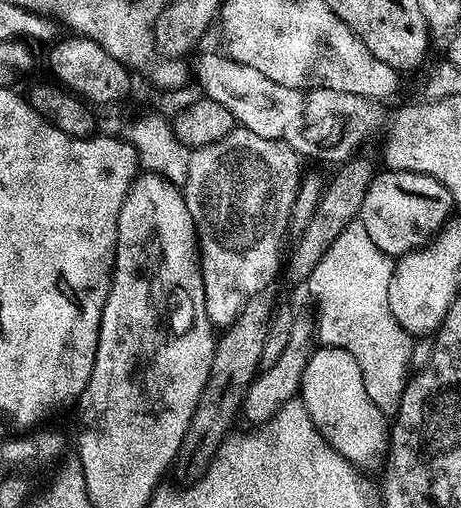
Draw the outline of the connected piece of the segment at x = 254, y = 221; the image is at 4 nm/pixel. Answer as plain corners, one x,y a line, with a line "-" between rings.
236,127
232,133
225,135
217,143
209,143
200,149
191,150
191,158
189,159
189,175
185,179
185,183
181,186
181,192
185,203
189,207
189,215
193,215
193,223
195,224
195,235
199,243
199,263
203,267
203,286
205,287
205,311
207,317
211,321
212,326
226,327
233,323
233,319
237,319
237,315
241,315
241,307
245,307
247,300
253,295
260,293
262,289
272,288
274,277
278,278
281,273
281,254
283,249
283,236
287,233
287,224
293,221
295,211
295,192
299,189
301,180
301,172
299,173
299,164
301,158
299,154
293,151
293,147
289,147
285,143
281,143
277,139
265,139
261,135
253,135
253,131

